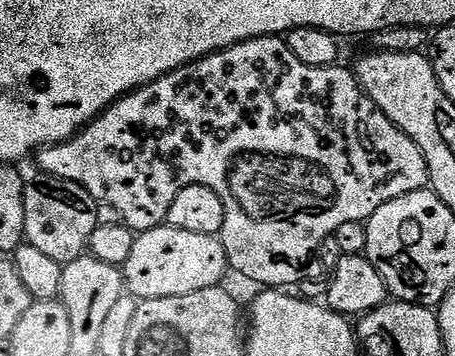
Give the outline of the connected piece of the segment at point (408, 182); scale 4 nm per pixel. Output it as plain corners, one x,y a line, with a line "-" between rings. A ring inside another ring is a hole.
272,35
259,37
251,41
243,41
234,47
203,57
197,63
180,67
177,71
167,73
146,87
122,95
117,102
101,112
91,123
86,123
68,143
55,143
51,147
42,147
36,152
35,160
42,172
54,175
63,181
75,181
91,193
98,203
106,203
119,209
119,217
126,227
135,233
150,231
162,226
167,217
167,209
171,209
171,201
175,201
175,193
179,189
187,189
187,185
207,185
207,189
215,189
223,201
225,210
225,229
223,242
230,268
238,271
245,279
258,283
261,289
293,289
293,286
305,275
305,266
313,259
313,254
324,245
339,229
339,225
347,225
347,221
365,223
379,209
379,205
387,205
387,201
395,201
395,197
403,197
407,193
423,191
429,187
429,170
423,153
419,153
419,145
407,137
390,119
377,108
375,101
365,95
365,90
357,81
357,76
344,65
336,67
312,67
303,65
291,49
287,49
284,38

